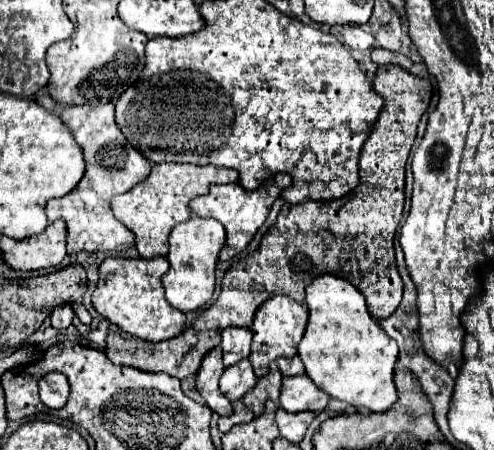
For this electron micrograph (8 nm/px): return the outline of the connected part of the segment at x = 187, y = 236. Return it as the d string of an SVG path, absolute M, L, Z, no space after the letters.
M192 215L188 221L176 225L170 233L170 253L166 255L170 261L168 273L162 277L162 285L166 291L166 301L178 311L196 311L204 303L210 301L214 293L214 267L218 261L218 253L226 241L224 225L212 217L196 217Z

